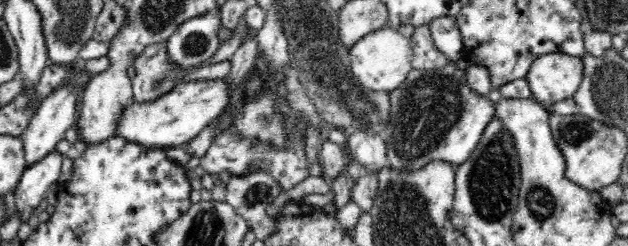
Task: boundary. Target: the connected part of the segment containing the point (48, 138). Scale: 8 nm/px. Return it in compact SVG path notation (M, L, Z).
M65 85L56 88L50 95L47 95L38 106L36 113L31 117L27 128L20 135L23 143L23 157L25 157L25 168L33 166L41 158L47 156L57 148L56 144L65 138L65 130L75 125L77 120L77 95L73 87Z

